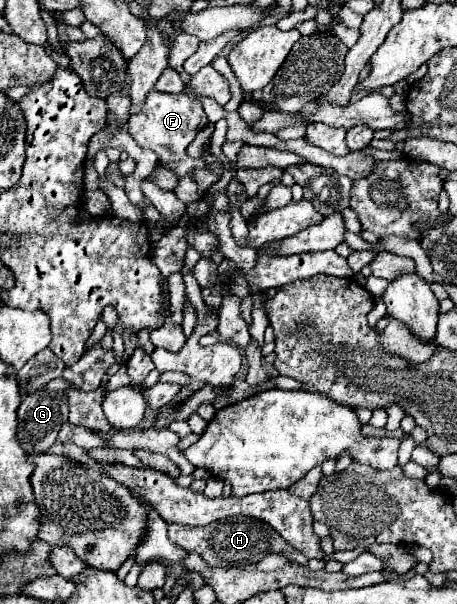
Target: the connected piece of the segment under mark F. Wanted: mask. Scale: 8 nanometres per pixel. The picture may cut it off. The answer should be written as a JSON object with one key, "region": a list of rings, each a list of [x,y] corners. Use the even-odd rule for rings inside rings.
{"region":[[[153,90],[149,94],[149,100],[145,102],[145,112],[139,112],[137,116],[131,116],[127,122],[129,134],[135,138],[135,142],[141,148],[149,148],[157,154],[161,166],[175,172],[181,180],[189,170],[193,168],[207,167],[202,159],[191,158],[187,154],[187,146],[195,140],[197,132],[207,124],[207,114],[203,112],[203,106],[197,98],[187,94],[165,94]]]}

